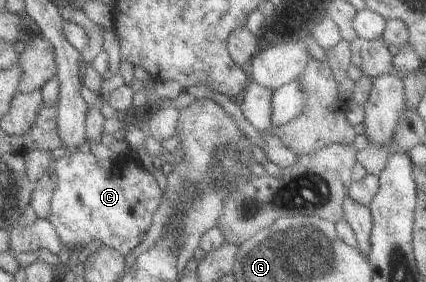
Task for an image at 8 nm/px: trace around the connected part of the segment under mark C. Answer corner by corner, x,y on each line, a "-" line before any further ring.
73,150
52,162
56,186
47,219
58,236
63,258
74,246
82,249
96,239
121,255
128,254
144,238
152,214
162,202
156,180
132,152
113,157
107,169
100,168
97,160
92,153

